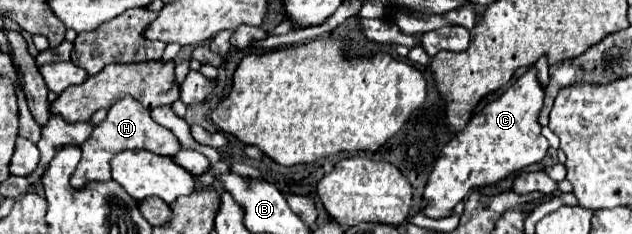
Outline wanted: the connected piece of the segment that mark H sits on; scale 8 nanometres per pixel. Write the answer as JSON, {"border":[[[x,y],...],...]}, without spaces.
{"border":[[[125,97],[107,111],[107,117],[93,129],[91,137],[81,145],[81,161],[77,165],[77,171],[71,177],[71,187],[83,189],[93,181],[99,181],[99,183],[109,181],[111,179],[109,163],[119,151],[125,151],[125,149],[145,149],[145,151],[151,151],[157,155],[173,157],[173,153],[177,153],[177,149],[179,149],[179,141],[169,129],[155,123],[149,117],[149,111],[139,105],[139,101]]]}

